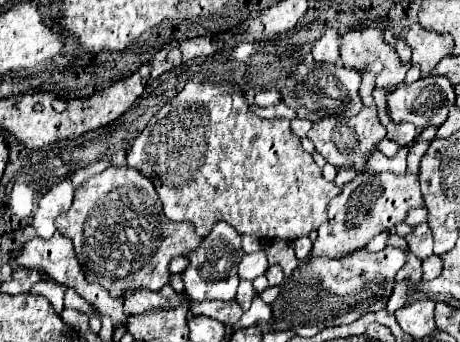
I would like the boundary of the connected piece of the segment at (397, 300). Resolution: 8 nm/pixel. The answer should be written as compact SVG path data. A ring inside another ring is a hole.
M406 281L396 283L396 287L394 287L394 291L392 291L392 297L390 297L388 305L386 305L386 311L388 311L390 315L406 303L406 289L408 289L408 283L406 283Z

